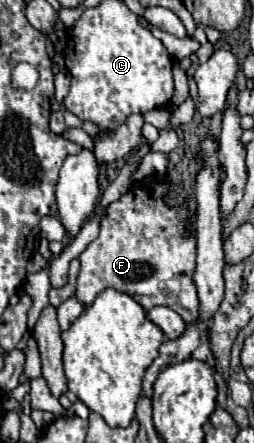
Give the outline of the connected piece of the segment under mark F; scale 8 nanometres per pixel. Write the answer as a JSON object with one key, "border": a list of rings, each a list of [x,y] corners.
{"border":[[[143,180],[133,184],[127,194],[107,206],[105,218],[99,226],[99,236],[91,244],[87,244],[87,248],[79,256],[81,268],[77,274],[75,294],[85,306],[89,306],[105,288],[115,288],[133,296],[145,310],[155,306],[169,306],[185,320],[185,324],[193,324],[195,320],[199,320],[199,296],[195,292],[195,282],[191,280],[191,276],[195,274],[195,234],[185,236],[185,232],[193,224],[193,216],[187,200],[177,206],[167,204],[169,190],[171,184],[167,180]]]}

